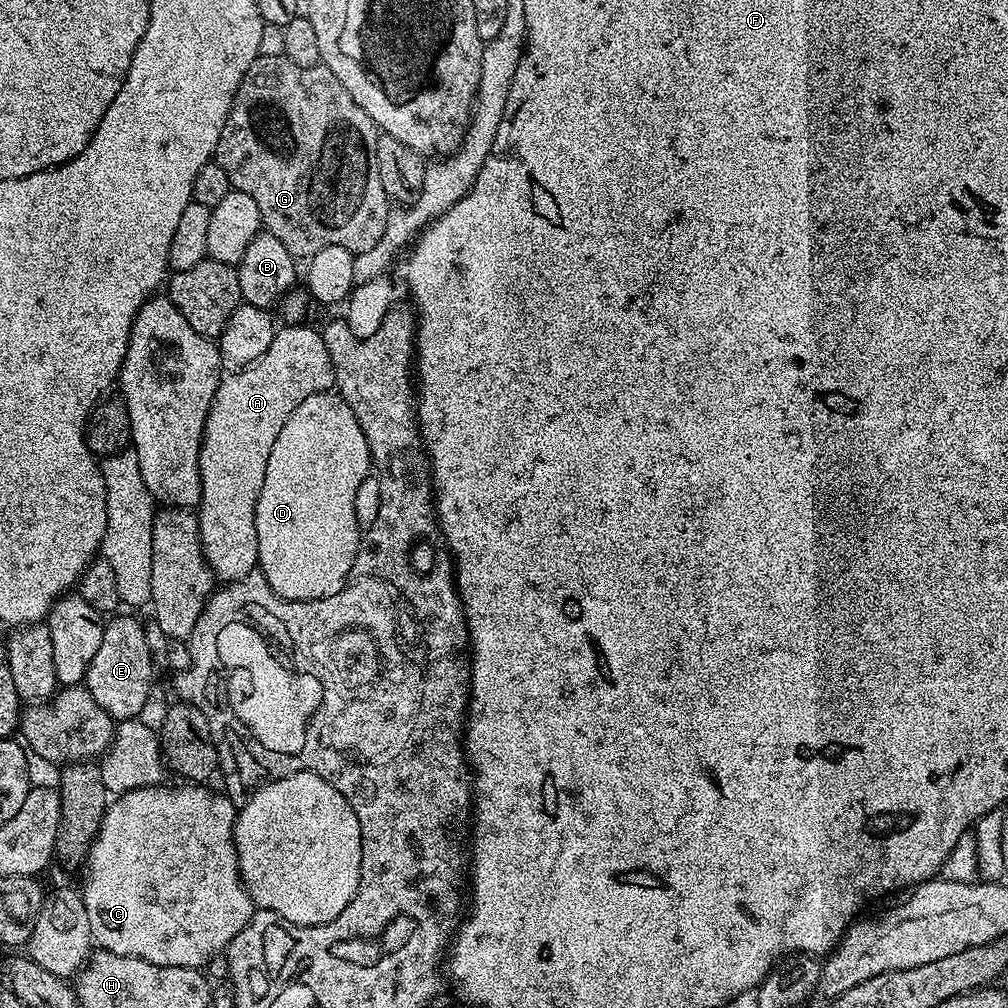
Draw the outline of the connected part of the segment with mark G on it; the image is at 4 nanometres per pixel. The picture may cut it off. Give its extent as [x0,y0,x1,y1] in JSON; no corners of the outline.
[214,55,390,258]

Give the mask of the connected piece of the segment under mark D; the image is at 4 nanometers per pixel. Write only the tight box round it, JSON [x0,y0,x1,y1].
[256,391,373,600]

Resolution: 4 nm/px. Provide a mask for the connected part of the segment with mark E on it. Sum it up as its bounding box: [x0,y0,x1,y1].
[82,614,152,721]

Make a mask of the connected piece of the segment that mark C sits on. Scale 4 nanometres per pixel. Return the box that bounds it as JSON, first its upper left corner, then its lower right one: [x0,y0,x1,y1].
[82,782,254,970]

